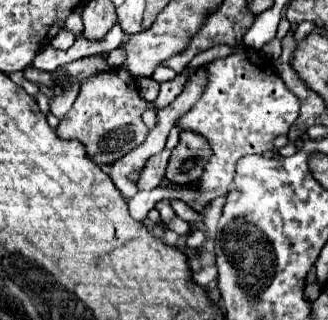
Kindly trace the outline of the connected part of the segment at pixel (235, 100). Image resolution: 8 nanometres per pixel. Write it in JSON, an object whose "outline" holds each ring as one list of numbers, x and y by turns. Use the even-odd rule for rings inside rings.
{"outline":[[235,51,225,59,211,61,207,71,209,83,201,99,177,121,181,129,205,135,213,149,213,157,207,161,197,189,197,199,203,203,229,191,235,177,235,165,243,155,273,151,275,139,287,135,299,117,299,99,285,87,281,77,263,63,257,51]]}

